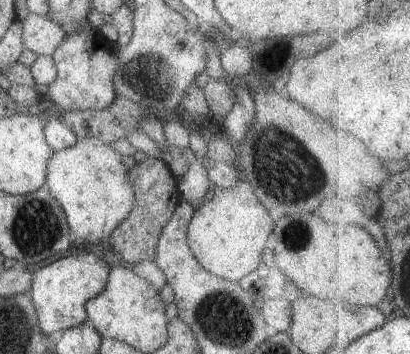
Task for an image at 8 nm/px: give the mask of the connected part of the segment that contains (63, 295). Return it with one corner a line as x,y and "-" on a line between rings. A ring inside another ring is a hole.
81,253
58,258
34,271
29,292
40,330
48,336
52,332
82,325
87,319
85,304
104,290
110,269
111,263
106,260
100,260
94,254

